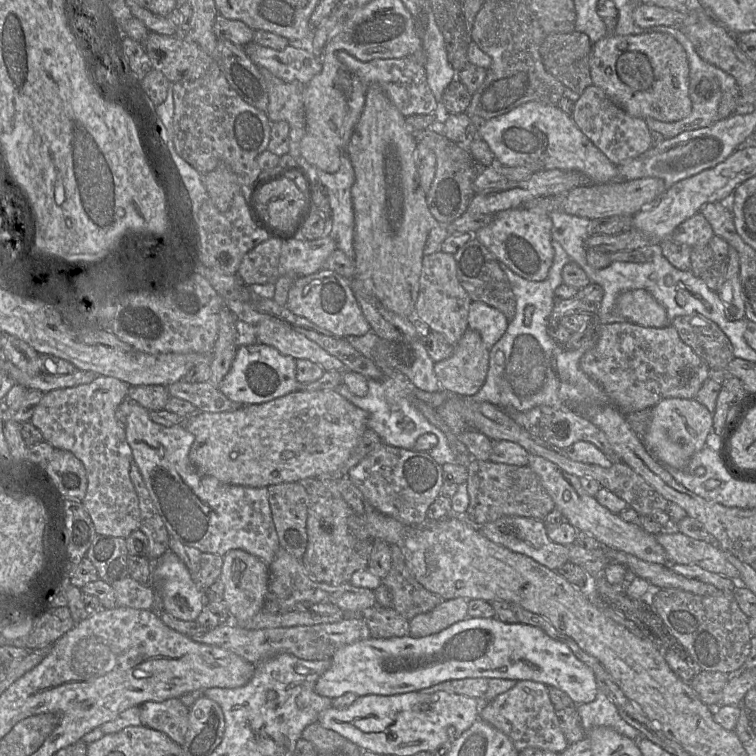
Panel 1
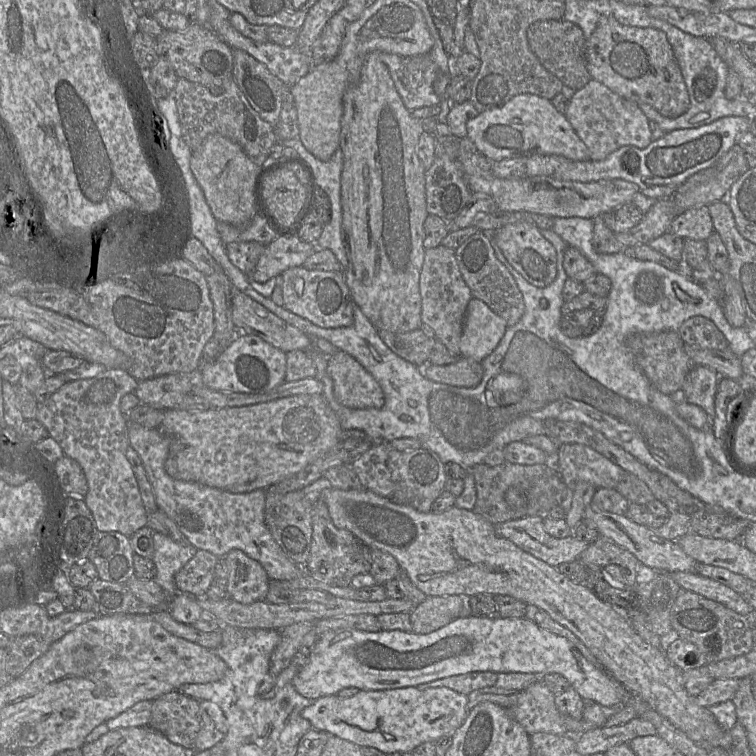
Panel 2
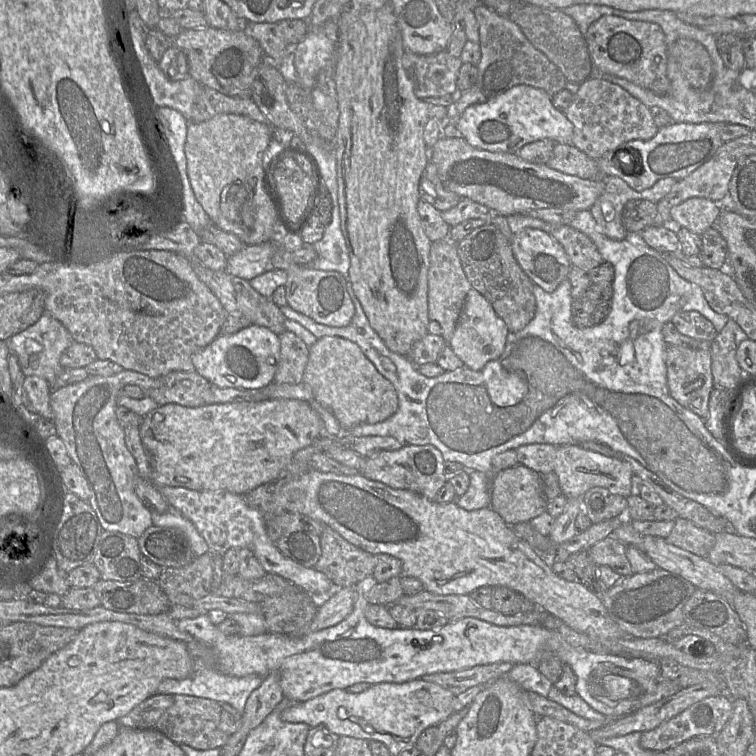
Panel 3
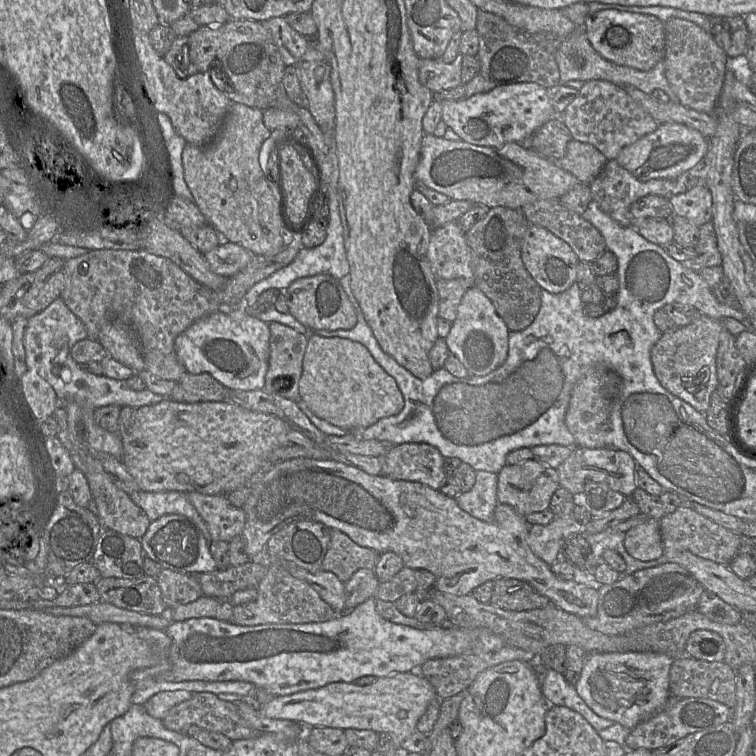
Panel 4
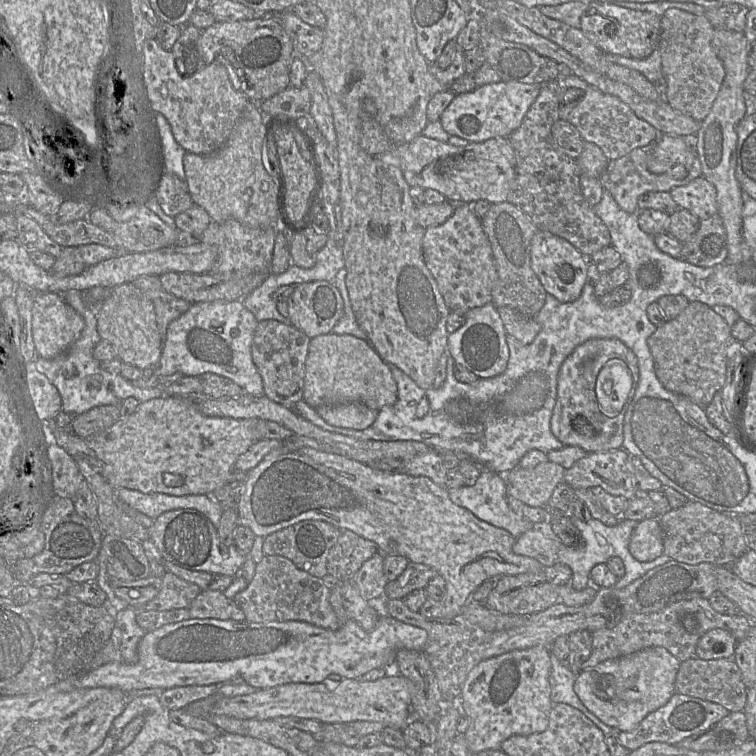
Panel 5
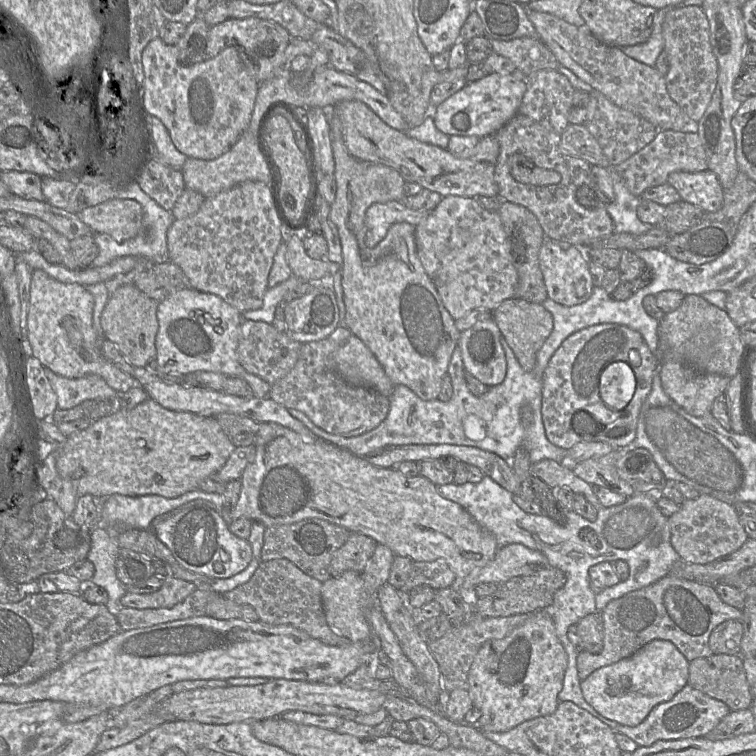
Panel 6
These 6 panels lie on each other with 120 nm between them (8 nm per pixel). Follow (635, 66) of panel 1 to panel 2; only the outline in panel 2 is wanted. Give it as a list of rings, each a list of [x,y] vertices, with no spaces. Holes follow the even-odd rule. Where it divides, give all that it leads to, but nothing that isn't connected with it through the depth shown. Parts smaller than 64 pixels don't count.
[[[601,15],[595,31],[586,42],[586,65],[592,79],[627,100],[652,106],[665,117],[677,118],[689,109],[690,99],[681,69],[667,35],[661,30],[626,26],[613,15]]]

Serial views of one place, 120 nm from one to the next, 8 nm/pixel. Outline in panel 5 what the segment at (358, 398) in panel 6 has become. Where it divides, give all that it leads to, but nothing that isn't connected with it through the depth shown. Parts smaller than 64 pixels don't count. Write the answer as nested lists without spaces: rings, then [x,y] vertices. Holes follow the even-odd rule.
[[[360,402],[322,405],[316,408],[316,412],[332,426],[355,430],[371,426],[378,414],[378,410]]]

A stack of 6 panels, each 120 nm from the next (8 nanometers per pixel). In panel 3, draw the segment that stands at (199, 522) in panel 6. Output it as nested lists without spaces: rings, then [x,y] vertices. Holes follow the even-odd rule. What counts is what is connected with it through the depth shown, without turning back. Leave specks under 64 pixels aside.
[[[152,525],[138,538],[138,544],[143,556],[163,567],[184,567],[196,558],[178,528]]]

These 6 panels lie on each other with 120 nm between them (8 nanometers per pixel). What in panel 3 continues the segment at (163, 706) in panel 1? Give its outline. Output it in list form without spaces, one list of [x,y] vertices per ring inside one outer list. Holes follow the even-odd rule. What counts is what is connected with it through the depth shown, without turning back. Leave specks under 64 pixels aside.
[[[177,694],[174,695],[174,703],[162,714],[154,729],[179,745],[185,744],[197,750],[222,748],[229,739],[229,735],[219,728],[222,709],[222,704],[217,701]]]

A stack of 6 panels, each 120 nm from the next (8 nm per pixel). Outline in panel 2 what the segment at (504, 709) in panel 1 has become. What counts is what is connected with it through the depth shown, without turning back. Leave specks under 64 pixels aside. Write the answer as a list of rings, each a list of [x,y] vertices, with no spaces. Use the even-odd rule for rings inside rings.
[[[542,679],[520,690],[516,703],[508,710],[530,735],[536,732],[556,735],[567,733],[562,715],[556,708],[555,695]]]

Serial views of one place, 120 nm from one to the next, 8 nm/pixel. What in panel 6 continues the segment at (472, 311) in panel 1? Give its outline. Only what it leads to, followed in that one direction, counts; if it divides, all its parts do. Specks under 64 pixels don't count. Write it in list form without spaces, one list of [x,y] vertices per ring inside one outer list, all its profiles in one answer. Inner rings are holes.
[[[490,318],[462,331],[458,340],[465,372],[487,386],[499,385],[506,376],[501,336],[496,322]]]

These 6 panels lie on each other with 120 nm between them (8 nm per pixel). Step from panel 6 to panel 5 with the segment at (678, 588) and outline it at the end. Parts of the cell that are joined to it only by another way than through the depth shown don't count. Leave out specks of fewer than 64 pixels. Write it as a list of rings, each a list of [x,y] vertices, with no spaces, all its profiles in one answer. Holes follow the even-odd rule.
[[[681,599],[665,606],[657,612],[648,614],[628,614],[613,628],[604,628],[592,633],[592,652],[582,664],[582,670],[608,660],[634,654],[646,648],[664,647],[680,662],[696,657],[698,640],[707,631],[719,628],[731,633],[737,641],[748,633],[751,623],[744,616],[730,616],[715,611],[708,599]]]

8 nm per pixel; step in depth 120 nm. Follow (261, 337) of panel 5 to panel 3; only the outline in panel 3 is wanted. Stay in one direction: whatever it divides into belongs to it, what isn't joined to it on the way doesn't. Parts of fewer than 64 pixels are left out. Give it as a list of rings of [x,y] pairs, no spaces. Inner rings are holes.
[[[291,331],[278,335],[280,340],[280,363],[274,375],[275,384],[299,384],[309,359],[309,347]]]

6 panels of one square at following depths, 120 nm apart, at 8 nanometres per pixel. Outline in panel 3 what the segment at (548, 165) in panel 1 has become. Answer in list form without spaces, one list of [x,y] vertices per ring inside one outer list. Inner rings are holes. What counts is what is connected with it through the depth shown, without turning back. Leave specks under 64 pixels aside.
[[[516,85],[484,103],[467,107],[454,125],[468,144],[490,152],[516,153],[524,145],[542,139],[571,143],[573,124],[553,106],[551,97],[543,89]]]

